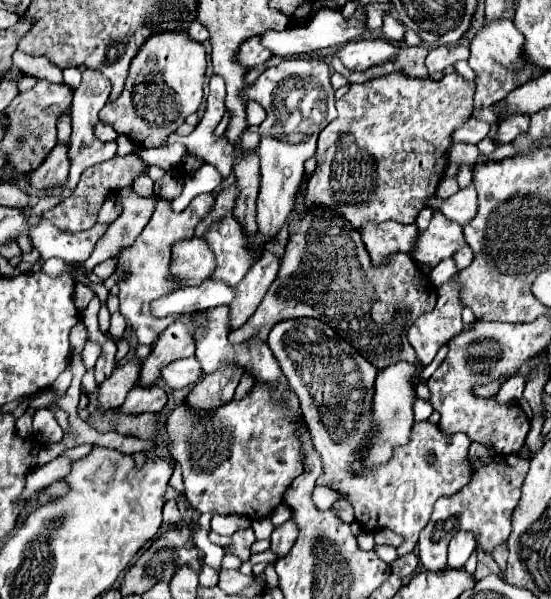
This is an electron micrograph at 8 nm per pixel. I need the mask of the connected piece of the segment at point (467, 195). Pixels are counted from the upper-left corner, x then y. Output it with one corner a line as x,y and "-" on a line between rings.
460,190
458,194
450,196
446,200
441,200
432,196
426,204
426,207
437,209
444,212
446,218
458,222
460,226
466,226
474,216
476,216
476,190

